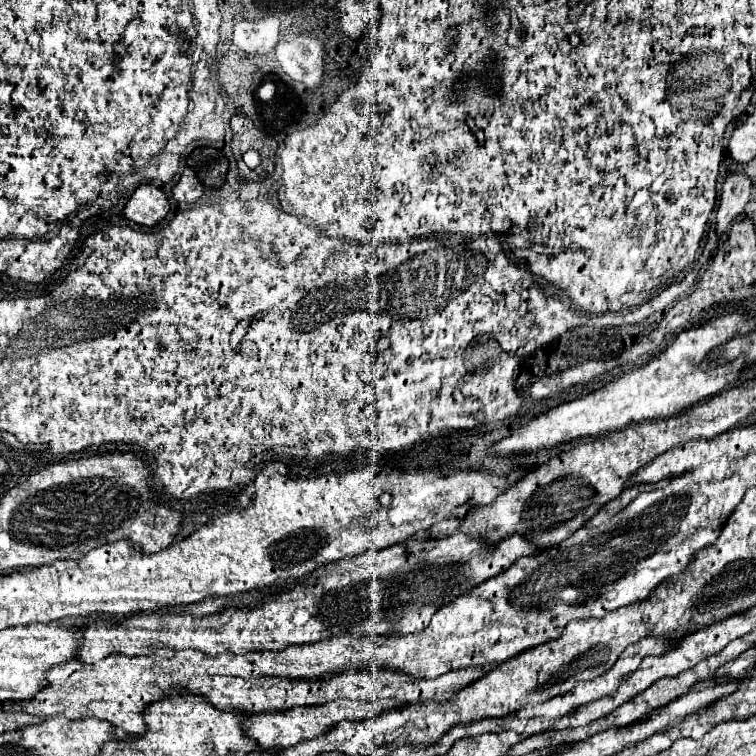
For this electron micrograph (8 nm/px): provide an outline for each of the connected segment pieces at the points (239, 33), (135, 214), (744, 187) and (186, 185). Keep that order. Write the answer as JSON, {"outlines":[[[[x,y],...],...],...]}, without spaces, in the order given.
{"outlines":[[[[264,17],[258,21],[242,21],[234,27],[232,41],[240,51],[258,53],[258,49],[260,51],[264,49],[264,53],[258,53],[258,55],[266,55],[278,43],[278,33],[280,33],[278,27],[280,27],[280,21],[276,17]]],[[[140,185],[124,207],[124,215],[144,227],[154,227],[170,211],[166,195],[154,185]]],[[[742,173],[730,175],[722,185],[720,207],[736,207],[736,217],[738,217],[748,201],[750,201],[750,179]]],[[[184,169],[180,181],[174,185],[172,189],[172,195],[176,201],[188,201],[188,203],[194,203],[200,195],[202,195],[204,187],[202,183],[198,181],[198,177],[194,175],[194,171],[190,169]]]]}

